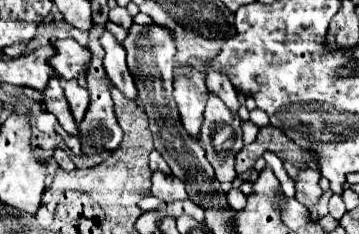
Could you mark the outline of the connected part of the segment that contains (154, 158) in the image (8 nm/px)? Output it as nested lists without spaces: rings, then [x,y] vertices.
[[[153,150],[149,158],[150,158],[149,166],[152,172],[159,170],[164,172],[165,174],[171,173],[170,167],[168,166],[168,164],[158,151]]]

